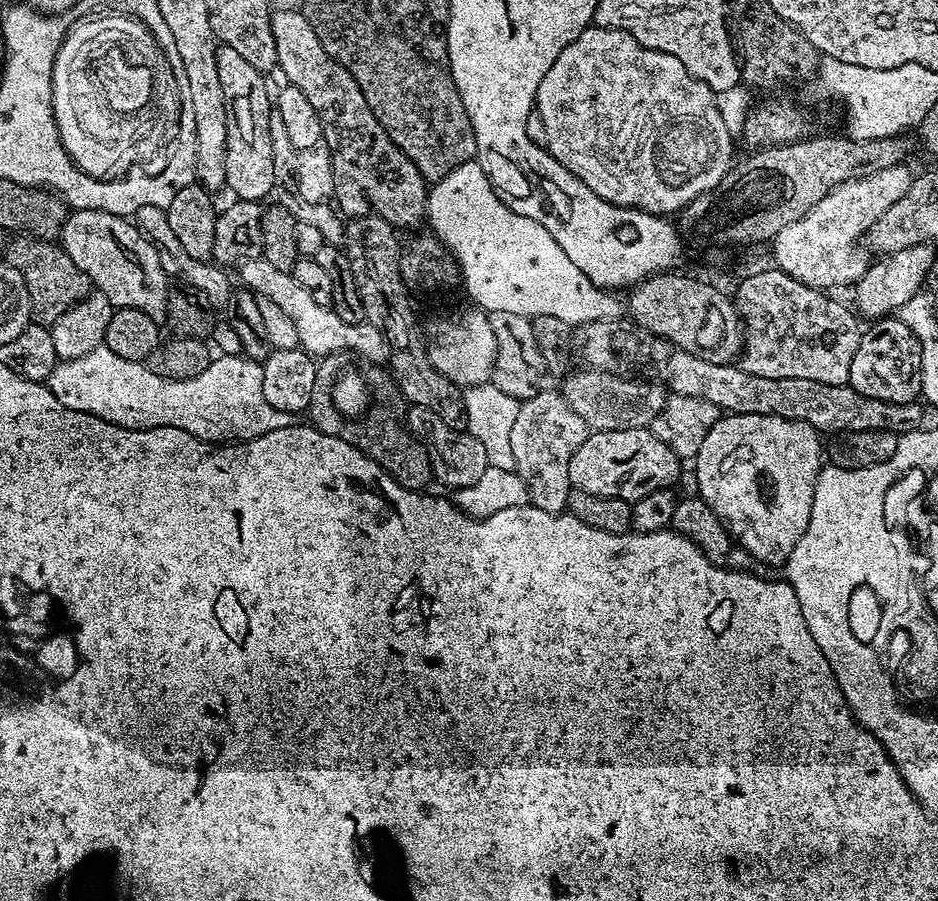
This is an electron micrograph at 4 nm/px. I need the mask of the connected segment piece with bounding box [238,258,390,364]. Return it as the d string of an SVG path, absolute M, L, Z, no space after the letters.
M263 258L258 260L243 260L238 266L240 272L239 283L247 288L249 292L255 292L257 296L266 298L274 302L274 306L282 309L282 314L294 322L294 327L298 329L300 347L313 358L323 358L335 356L337 354L349 354L357 352L360 356L365 356L368 360L380 364L389 359L390 341L384 333L378 331L370 323L351 324L342 322L338 314L331 307L320 306L314 302L314 297L305 286L296 282L291 272L277 270L272 263L266 262Z

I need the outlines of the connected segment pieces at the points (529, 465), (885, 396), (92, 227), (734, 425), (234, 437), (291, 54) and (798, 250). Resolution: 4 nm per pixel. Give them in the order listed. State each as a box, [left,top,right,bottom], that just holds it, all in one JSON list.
[[510,390,590,512],[847,318,922,402],[58,208,170,324],[694,414,822,566],[46,346,294,442],[272,7,429,230],[770,162,914,290]]

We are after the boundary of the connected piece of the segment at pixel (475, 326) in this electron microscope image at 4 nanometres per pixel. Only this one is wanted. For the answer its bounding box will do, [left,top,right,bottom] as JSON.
[426,308,497,388]

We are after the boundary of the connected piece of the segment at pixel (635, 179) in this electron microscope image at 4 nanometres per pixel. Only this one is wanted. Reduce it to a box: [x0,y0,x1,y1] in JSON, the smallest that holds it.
[535,26,734,217]

